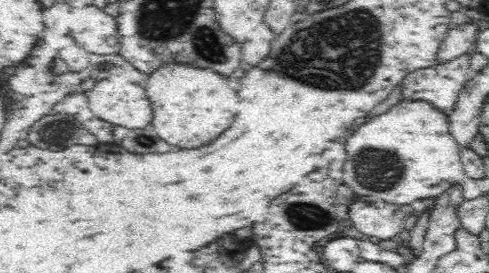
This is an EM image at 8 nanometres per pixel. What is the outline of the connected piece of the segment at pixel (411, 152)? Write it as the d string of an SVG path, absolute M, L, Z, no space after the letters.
M400 101L385 114L363 122L347 136L345 152L349 158L343 162L342 184L349 186L359 198L375 198L398 206L410 204L419 199L433 199L449 184L461 185L467 178L460 161L458 142L448 133L446 114L425 101Z

